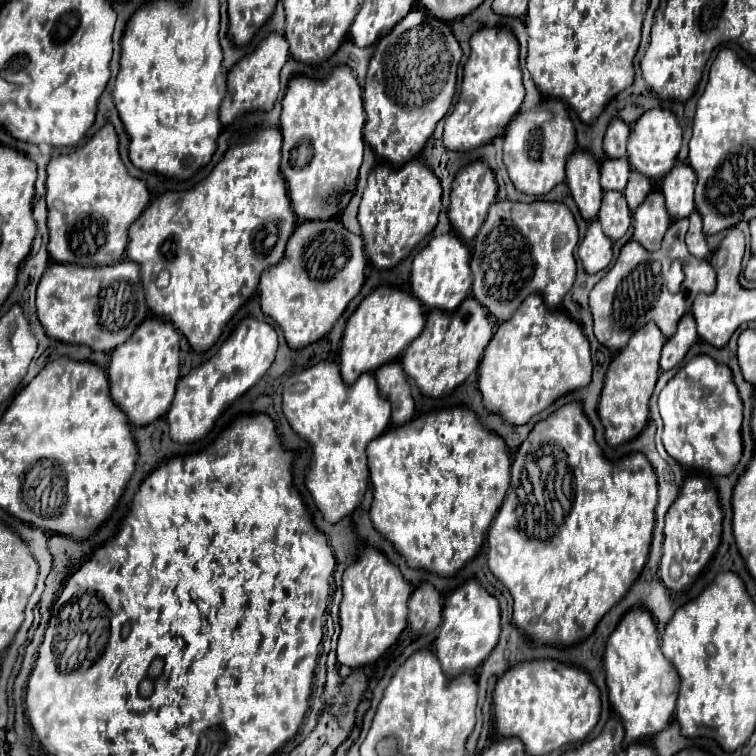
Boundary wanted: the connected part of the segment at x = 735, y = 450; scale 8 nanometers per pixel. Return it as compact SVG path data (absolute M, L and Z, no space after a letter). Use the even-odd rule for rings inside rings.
M708 355L690 359L680 373L668 381L658 397L664 421L662 443L670 457L686 469L700 469L714 477L730 475L742 457L742 401L732 381L732 371ZM678 377L688 377L682 381Z

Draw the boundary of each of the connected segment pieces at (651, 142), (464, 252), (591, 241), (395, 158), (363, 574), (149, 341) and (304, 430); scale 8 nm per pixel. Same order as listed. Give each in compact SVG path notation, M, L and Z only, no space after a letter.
M650 109L646 111L630 129L628 139L628 163L634 171L648 175L648 179L662 179L674 165L682 145L682 127L678 119L668 109Z
M454 233L432 237L430 243L412 261L410 289L412 295L416 295L416 299L420 299L420 303L426 309L456 311L456 307L470 295L470 285L472 285L470 251L466 243Z
M594 219L588 227L588 233L584 237L584 241L580 243L578 255L584 263L586 273L598 273L604 267L610 265L612 261L612 241L602 233L600 221Z
M410 11L378 41L370 59L362 99L366 111L364 139L380 159L398 167L422 151L436 123L450 109L460 59L462 49L450 25L426 11Z
M366 547L354 565L344 571L344 597L340 603L340 637L336 657L340 665L358 669L378 661L400 637L408 617L408 599L412 595L410 583L402 573L376 549Z
M152 317L146 319L128 341L112 351L108 379L110 397L128 415L134 427L144 427L168 413L180 379L180 335L170 321Z
M320 361L284 383L282 413L290 427L310 443L312 459L304 475L304 483L326 521L338 523L350 515L362 501L368 487L366 447L382 435L390 425L390 405L380 397L372 373L364 373L348 387L340 377L334 361Z

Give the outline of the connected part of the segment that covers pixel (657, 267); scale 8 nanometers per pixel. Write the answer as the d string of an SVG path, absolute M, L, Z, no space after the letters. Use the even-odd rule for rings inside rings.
M678 219L670 225L666 231L666 237L662 241L662 247L654 253L648 253L640 243L634 239L628 241L614 267L598 281L598 285L590 293L590 315L594 321L594 335L596 339L606 345L612 351L620 351L626 347L632 333L636 333L644 323L654 321L662 335L670 339L676 333L676 323L680 321L680 315L686 315L694 303L694 297L698 293L712 293L716 287L716 273L708 261L698 261L692 257L686 249L684 235L688 231L688 219ZM674 259L680 259L686 265L686 281L680 289L680 293L670 295L666 289L662 271L672 265Z

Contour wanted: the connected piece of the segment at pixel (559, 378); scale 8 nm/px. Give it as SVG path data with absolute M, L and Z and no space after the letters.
M538 293L530 295L510 321L500 323L492 341L488 343L484 357L478 367L478 389L482 393L482 403L486 411L498 413L510 425L526 425L536 413L550 407L558 397L586 387L592 377L592 357L590 343L582 327L572 321L564 311L548 309Z

